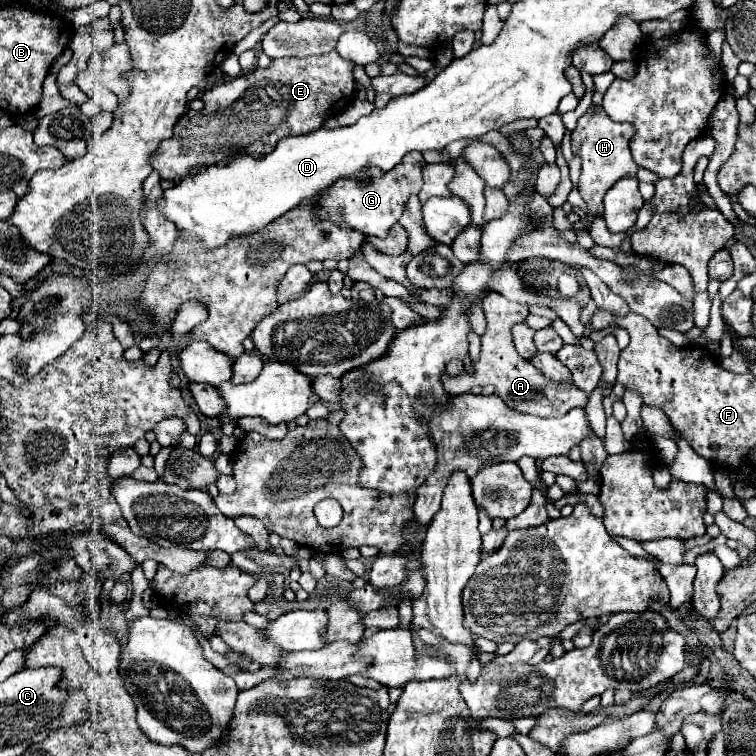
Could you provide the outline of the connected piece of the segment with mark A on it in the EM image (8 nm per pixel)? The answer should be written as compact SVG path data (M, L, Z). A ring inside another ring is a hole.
M490 292L484 300L484 310L486 310L488 324L486 324L486 332L482 334L480 356L472 362L474 372L472 374L462 372L460 376L448 376L444 372L442 384L448 394L462 394L462 392L470 392L474 386L492 384L496 388L496 394L506 402L506 406L534 416L562 416L576 406L586 406L588 396L582 390L578 390L572 382L566 382L564 386L552 386L552 382L548 382L540 374L540 370L536 370L530 362L524 362L516 354L514 342L510 338L510 318L526 318L528 316L526 306L508 302L500 294Z

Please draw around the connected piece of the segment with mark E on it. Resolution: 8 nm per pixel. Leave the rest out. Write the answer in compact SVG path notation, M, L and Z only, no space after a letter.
M332 50L328 54L312 56L312 58L278 58L272 62L268 70L254 70L236 76L232 80L232 86L230 80L216 84L202 94L204 108L198 114L196 110L188 110L176 122L174 136L170 140L164 140L148 162L160 174L162 180L180 182L190 172L192 166L230 162L228 158L238 158L238 156L254 156L254 158L266 156L276 148L278 140L318 130L330 116L334 116L334 112L342 112L354 100L352 68L354 68L352 62L348 62L336 50Z

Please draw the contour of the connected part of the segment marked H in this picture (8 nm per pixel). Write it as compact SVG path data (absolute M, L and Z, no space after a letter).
M588 108L588 112L578 120L572 132L572 152L582 158L582 174L578 182L580 196L588 204L592 214L600 214L604 194L622 178L634 178L638 164L630 154L630 140L634 138L634 128L628 122L614 122L604 114L604 108Z

